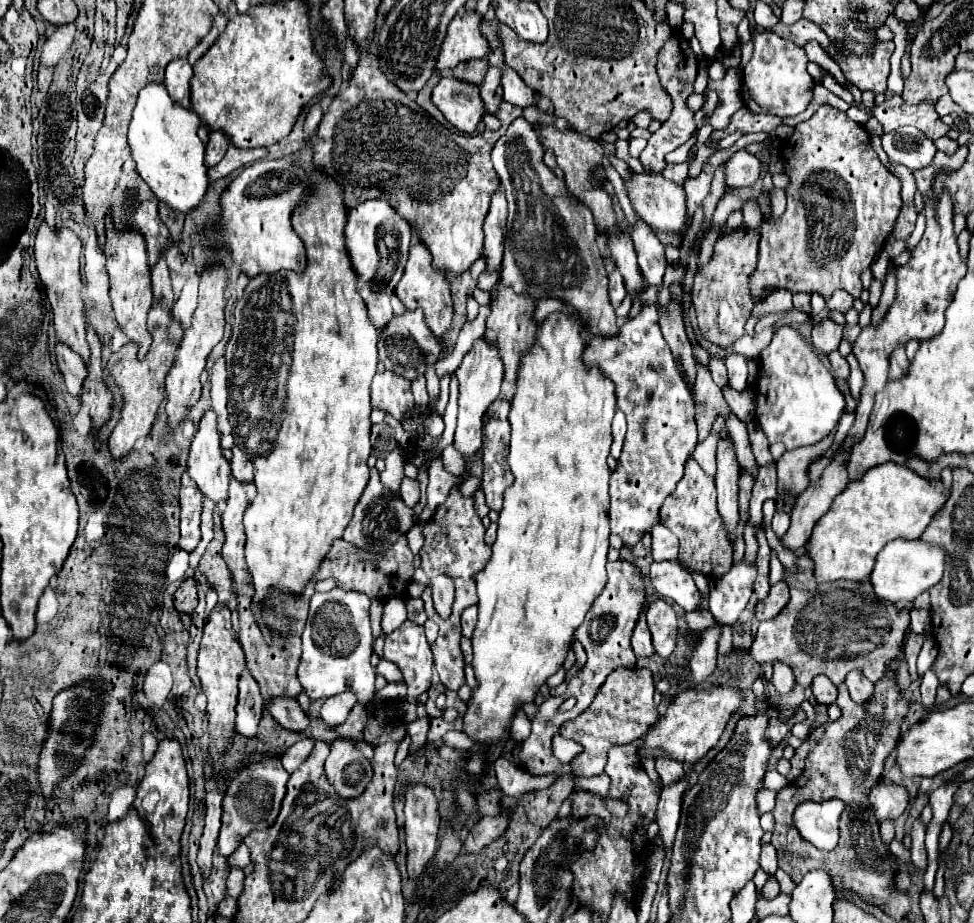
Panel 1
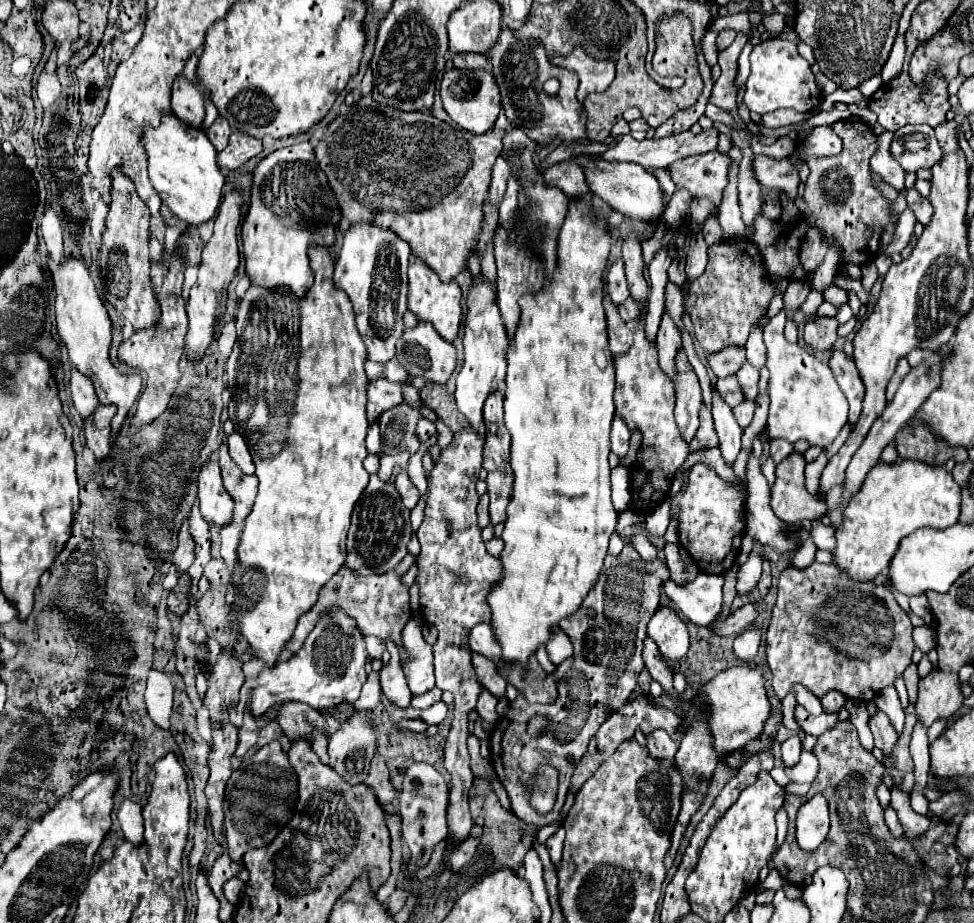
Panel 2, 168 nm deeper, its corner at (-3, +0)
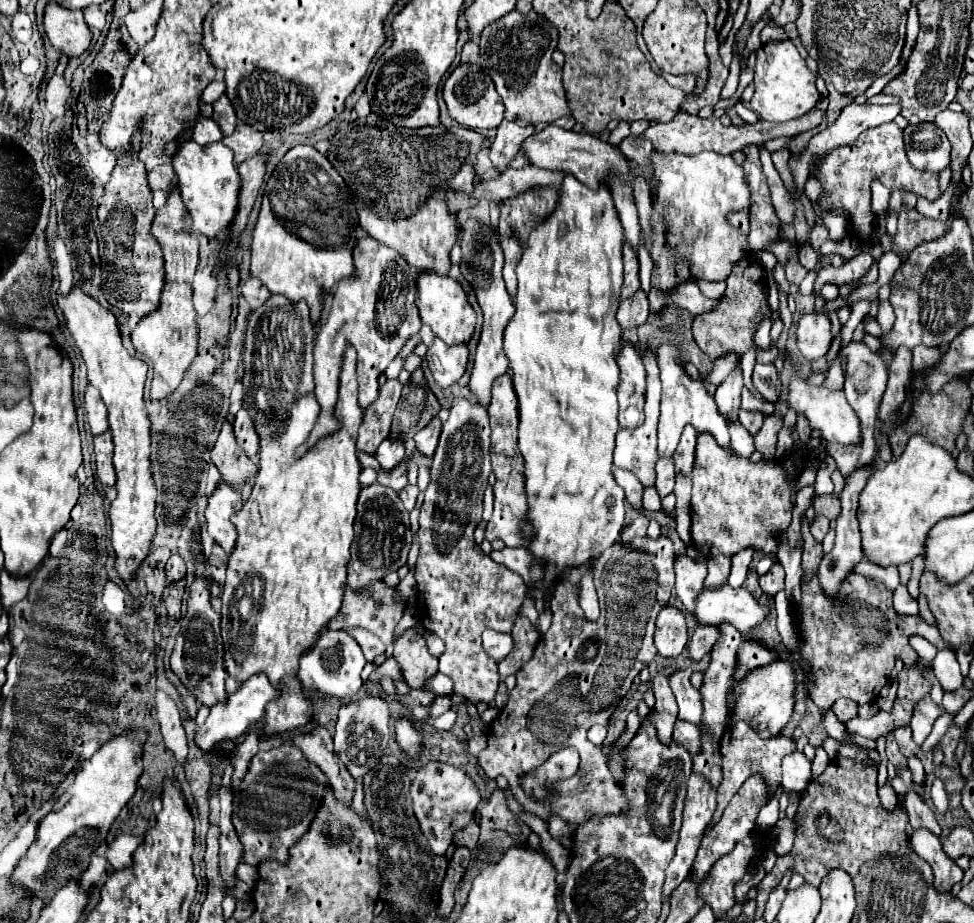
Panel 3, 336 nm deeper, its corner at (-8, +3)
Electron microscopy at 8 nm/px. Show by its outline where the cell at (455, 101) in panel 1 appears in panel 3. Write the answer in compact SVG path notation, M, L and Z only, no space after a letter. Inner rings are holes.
M460 64L458 68L454 68L454 72L444 82L442 96L444 96L444 102L448 106L450 116L458 124L468 126L472 130L496 128L504 118L504 104L500 102L500 96L494 88L492 78L476 64Z

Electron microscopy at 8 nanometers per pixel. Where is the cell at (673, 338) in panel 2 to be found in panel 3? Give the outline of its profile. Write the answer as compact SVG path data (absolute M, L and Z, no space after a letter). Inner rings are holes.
M670 342L658 348L658 366L662 372L662 402L660 402L660 424L658 424L658 454L672 456L678 446L680 434L686 424L692 424L698 432L710 432L720 446L730 446L730 434L724 418L716 410L712 396L706 392L702 382L696 382L688 376L684 364L678 358L678 348Z

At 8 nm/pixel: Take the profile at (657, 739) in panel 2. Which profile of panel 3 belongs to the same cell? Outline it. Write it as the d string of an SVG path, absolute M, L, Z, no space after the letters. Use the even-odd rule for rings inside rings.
M654 676L652 678L652 690L656 696L656 704L648 714L648 720L656 726L658 730L658 738L664 744L672 742L672 728L676 722L676 714L678 714L678 706L676 706L676 698L668 686L666 676Z

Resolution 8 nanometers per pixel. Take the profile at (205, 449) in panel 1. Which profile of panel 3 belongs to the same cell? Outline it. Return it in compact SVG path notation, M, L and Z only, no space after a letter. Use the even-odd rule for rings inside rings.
M224 480L218 482L214 494L208 498L206 506L206 528L208 534L226 550L232 552L236 542L236 526L230 518L242 508L240 492L228 486Z

